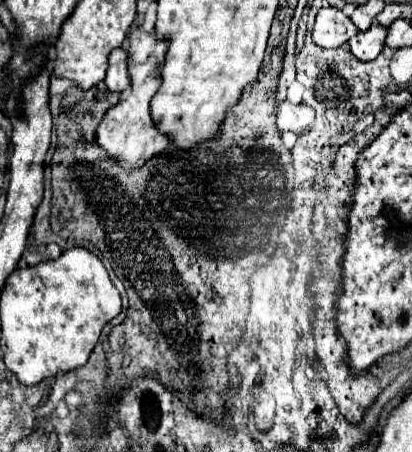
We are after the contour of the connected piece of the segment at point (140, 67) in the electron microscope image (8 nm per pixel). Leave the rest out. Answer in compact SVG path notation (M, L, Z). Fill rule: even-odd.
M133 27L129 31L131 47L129 47L129 79L131 79L131 93L123 101L119 101L115 107L111 107L105 117L101 119L97 131L95 131L95 143L103 147L105 157L119 163L123 169L133 171L145 165L153 157L171 155L171 141L169 137L161 135L151 119L149 103L153 95L159 89L159 65L165 59L167 43L157 41L155 33L145 33L141 27Z

